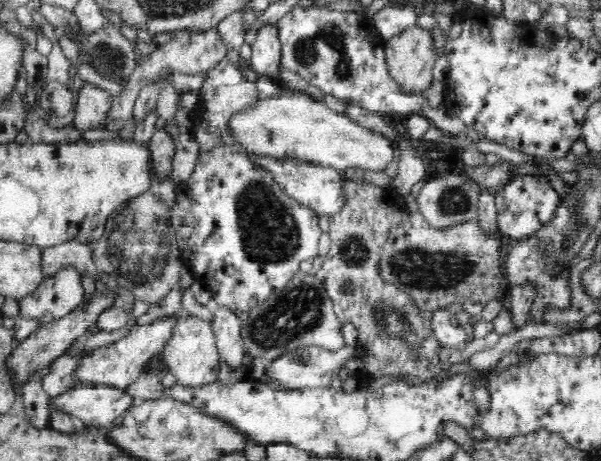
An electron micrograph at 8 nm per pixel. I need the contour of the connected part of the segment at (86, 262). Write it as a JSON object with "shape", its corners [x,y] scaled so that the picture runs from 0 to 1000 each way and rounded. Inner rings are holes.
{"shape":[[[118,521],[106,529],[80,536],[70,542],[68,590],[72,601],[82,601],[105,575],[120,575],[130,584],[133,597],[146,590],[158,601],[158,618],[166,614],[161,603],[161,586],[158,586],[158,566],[151,553],[151,538],[141,521]]]}

